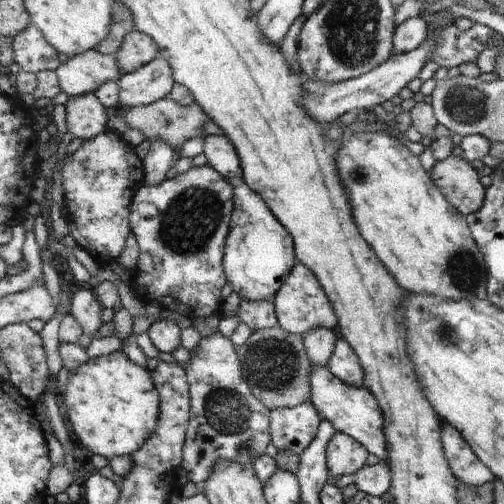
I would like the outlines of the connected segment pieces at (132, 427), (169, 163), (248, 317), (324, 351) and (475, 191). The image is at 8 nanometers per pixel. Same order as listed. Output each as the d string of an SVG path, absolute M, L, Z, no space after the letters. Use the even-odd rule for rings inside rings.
M123 345L117 352L93 358L87 364L79 366L77 370L70 371L69 384L63 392L63 403L73 432L76 434L78 443L90 450L93 454L100 454L110 460L115 457L131 455L146 444L147 439L154 432L161 413L159 404L162 402L159 396L158 386L155 386L153 374L149 369L133 362L125 352Z
M155 140L150 142L149 151L143 160L146 170L145 184L157 186L167 180L167 172L173 168L175 162L175 152L167 142Z
M271 299L259 300L259 302L241 300L233 316L237 316L238 320L243 322L251 332L275 327L278 324Z
M315 327L302 335L304 351L312 366L326 366L334 350L335 334L329 328Z
M449 155L434 161L429 168L429 180L454 210L462 215L479 210L485 189L479 183L480 171L474 169L465 159Z

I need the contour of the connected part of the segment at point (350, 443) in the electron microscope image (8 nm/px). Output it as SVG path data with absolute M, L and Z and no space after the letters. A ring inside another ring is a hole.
M335 431L325 446L327 475L347 476L357 472L365 465L367 451L346 434Z

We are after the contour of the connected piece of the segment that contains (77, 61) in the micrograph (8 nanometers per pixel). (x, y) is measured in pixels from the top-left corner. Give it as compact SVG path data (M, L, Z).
M97 49L70 57L56 70L61 90L69 98L79 97L94 93L109 80L119 82L122 76L117 64L116 55L106 55Z

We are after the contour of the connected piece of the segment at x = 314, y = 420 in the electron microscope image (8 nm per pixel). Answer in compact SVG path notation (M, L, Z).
M309 402L270 410L268 420L271 444L276 450L289 450L299 455L313 442L320 419Z

